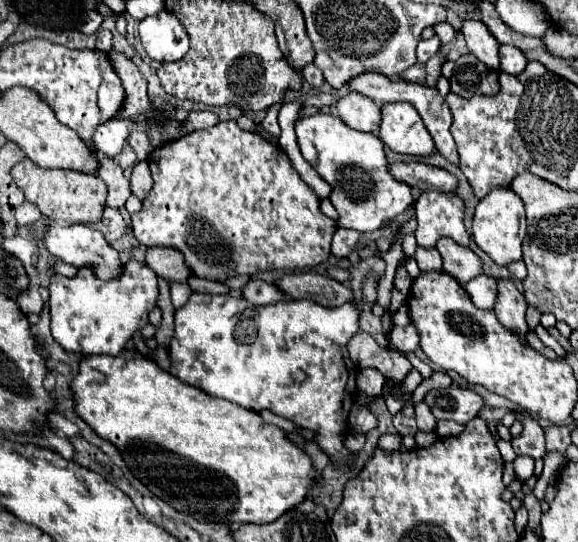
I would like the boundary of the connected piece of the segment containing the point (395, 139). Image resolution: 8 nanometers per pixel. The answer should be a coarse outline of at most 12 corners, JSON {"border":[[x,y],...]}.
{"border":[[409,103],[381,107],[379,139],[395,153],[427,157],[429,131]]}

